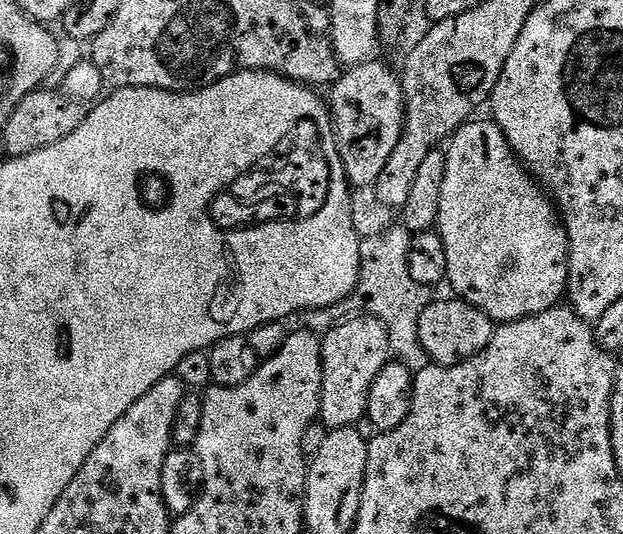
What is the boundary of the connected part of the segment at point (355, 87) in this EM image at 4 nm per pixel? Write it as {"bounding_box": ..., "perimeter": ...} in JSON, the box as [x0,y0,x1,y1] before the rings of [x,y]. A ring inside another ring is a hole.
{"bounding_box":[327,59,405,191],"perimeter":[[[370,59],[346,68],[332,86],[333,94],[327,97],[345,174],[350,186],[357,191],[372,190],[376,186],[383,163],[391,159],[391,151],[395,151],[395,143],[399,143],[405,129],[405,96],[401,90],[401,78],[377,60]]]}

